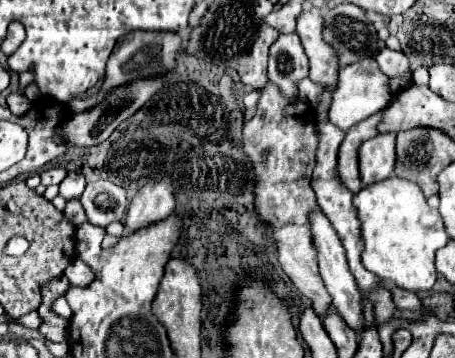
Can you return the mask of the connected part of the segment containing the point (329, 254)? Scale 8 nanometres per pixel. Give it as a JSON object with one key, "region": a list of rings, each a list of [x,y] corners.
{"region":[[[321,209],[313,211],[313,215],[311,215],[311,233],[313,233],[315,249],[317,249],[319,271],[321,271],[321,277],[325,281],[329,295],[333,297],[333,305],[337,307],[337,313],[341,317],[345,317],[345,323],[353,331],[357,331],[357,335],[361,335],[361,293],[357,291],[357,283],[353,283],[353,275],[351,275],[347,259],[345,259],[345,249],[341,247],[341,239],[333,231],[333,225],[329,223],[329,219],[323,215]]]}

